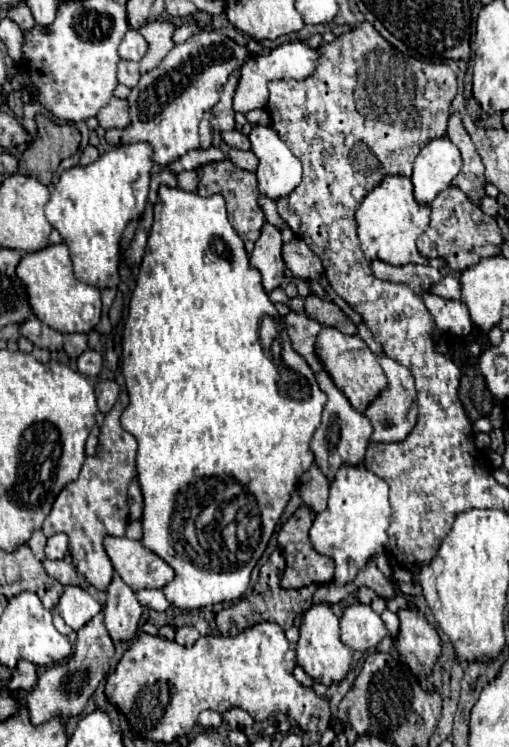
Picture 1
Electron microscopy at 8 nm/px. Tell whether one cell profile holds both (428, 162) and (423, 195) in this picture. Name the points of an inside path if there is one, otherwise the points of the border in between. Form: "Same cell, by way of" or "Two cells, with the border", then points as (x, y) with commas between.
Same cell, by way of (426, 178)

